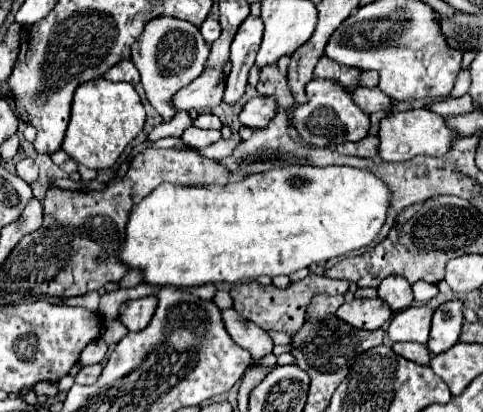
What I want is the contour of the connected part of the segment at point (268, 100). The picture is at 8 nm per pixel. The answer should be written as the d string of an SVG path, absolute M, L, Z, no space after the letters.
M254 97L240 111L240 123L252 129L266 127L278 111L278 103L274 97Z

